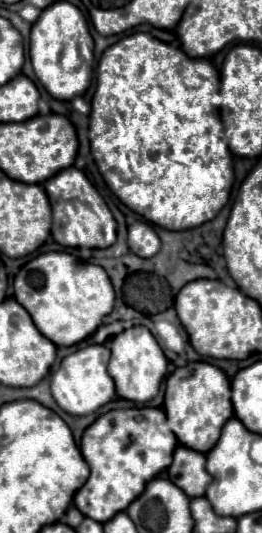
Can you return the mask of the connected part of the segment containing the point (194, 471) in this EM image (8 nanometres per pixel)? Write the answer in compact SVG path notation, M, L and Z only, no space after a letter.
M177 447L175 459L167 469L167 477L183 489L187 497L203 497L207 491L209 475L205 471L205 455L187 447Z

